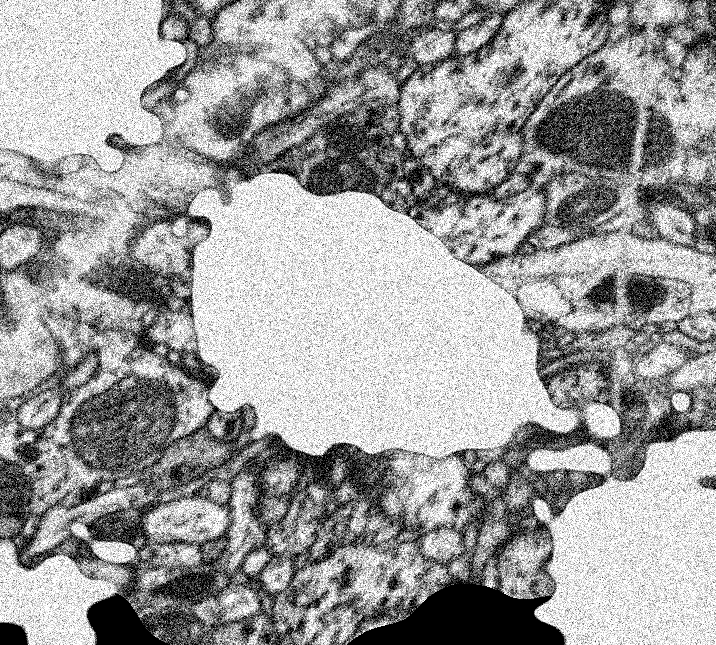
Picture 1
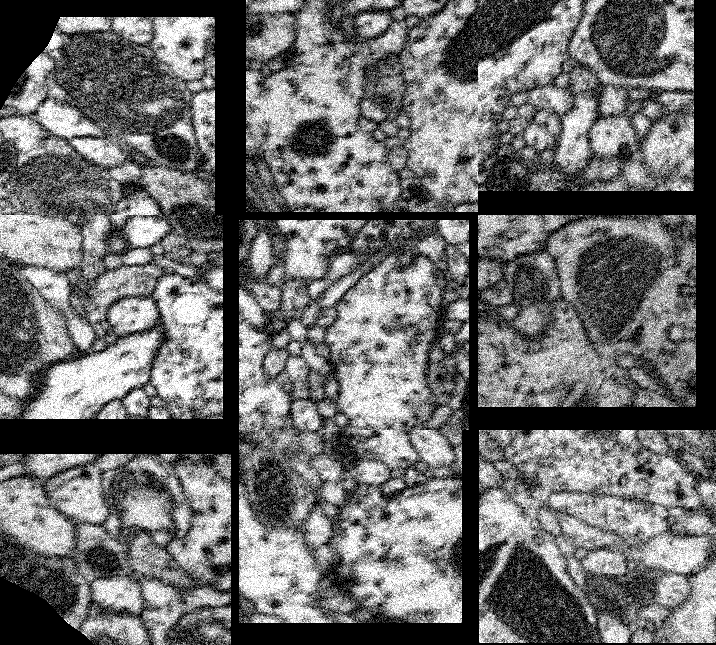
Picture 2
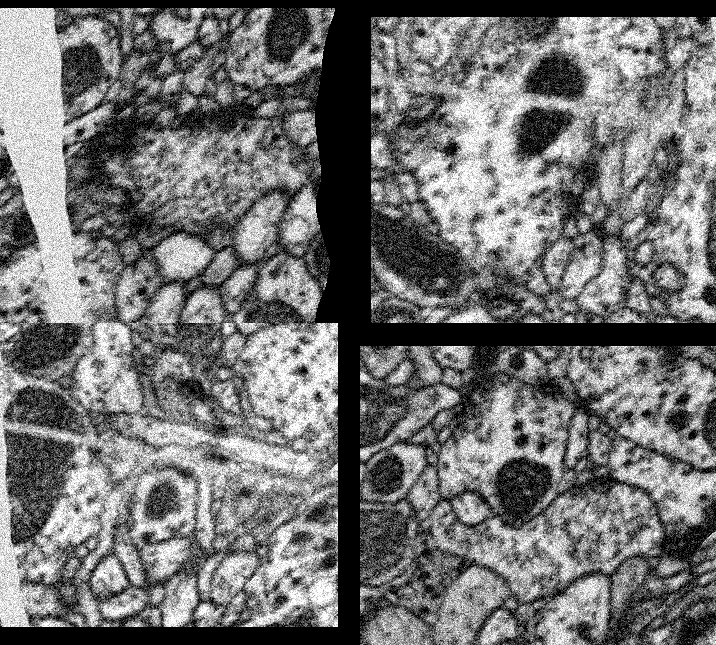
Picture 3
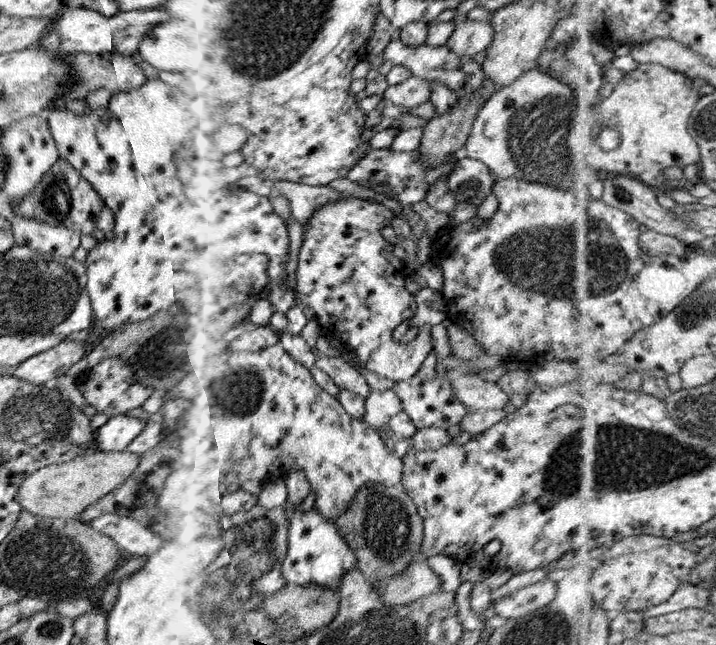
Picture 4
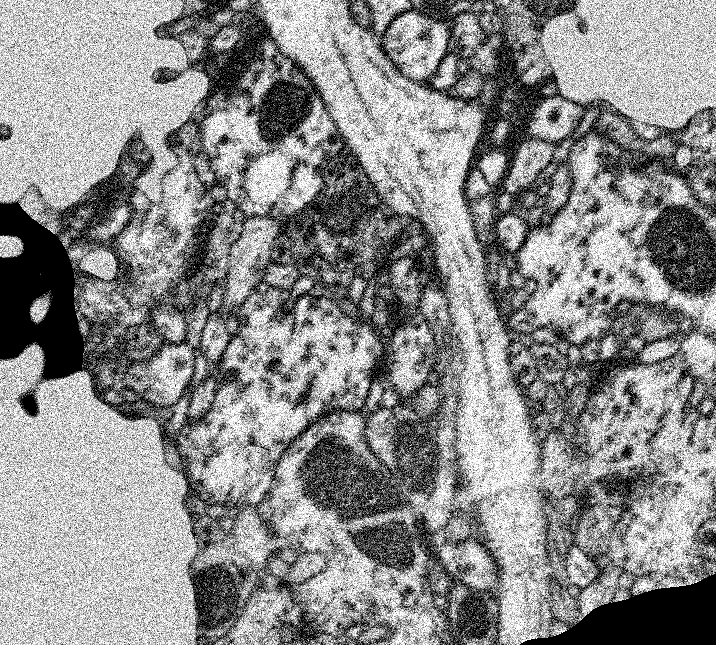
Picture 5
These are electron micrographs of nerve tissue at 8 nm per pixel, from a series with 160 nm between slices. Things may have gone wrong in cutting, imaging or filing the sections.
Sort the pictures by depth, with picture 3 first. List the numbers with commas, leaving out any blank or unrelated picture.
3, 4, 2, 5, 1

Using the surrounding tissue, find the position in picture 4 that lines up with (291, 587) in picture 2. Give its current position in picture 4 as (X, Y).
(430, 587)

